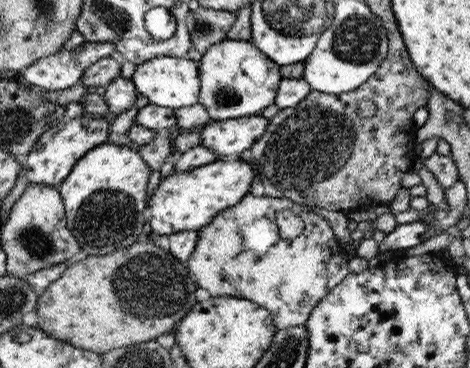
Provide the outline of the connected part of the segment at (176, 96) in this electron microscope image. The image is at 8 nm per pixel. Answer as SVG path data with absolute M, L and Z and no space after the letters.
M155 57L137 65L132 81L136 91L147 97L149 103L179 109L198 103L200 93L198 63L188 57Z

